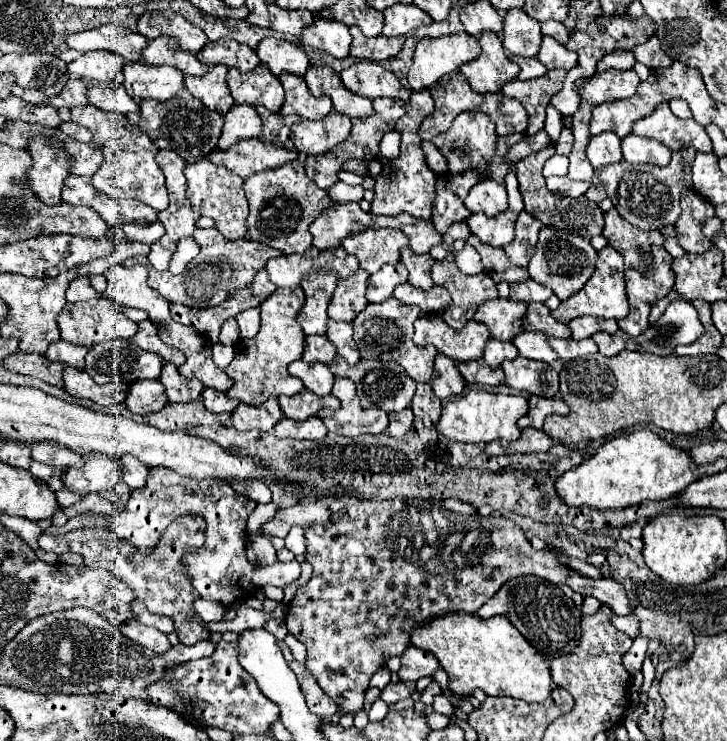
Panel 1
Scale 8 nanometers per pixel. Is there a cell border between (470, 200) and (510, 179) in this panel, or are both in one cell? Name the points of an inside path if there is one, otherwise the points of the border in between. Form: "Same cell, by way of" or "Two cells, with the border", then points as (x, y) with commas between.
Two cells, with the border (472, 214), (485, 214), (489, 217), (495, 217), (495, 215), (505, 211), (508, 207), (508, 193), (504, 183)

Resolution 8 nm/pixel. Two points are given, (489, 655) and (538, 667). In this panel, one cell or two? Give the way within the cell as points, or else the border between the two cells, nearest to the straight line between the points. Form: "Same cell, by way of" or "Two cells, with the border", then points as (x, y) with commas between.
Same cell, by way of (489, 658)

